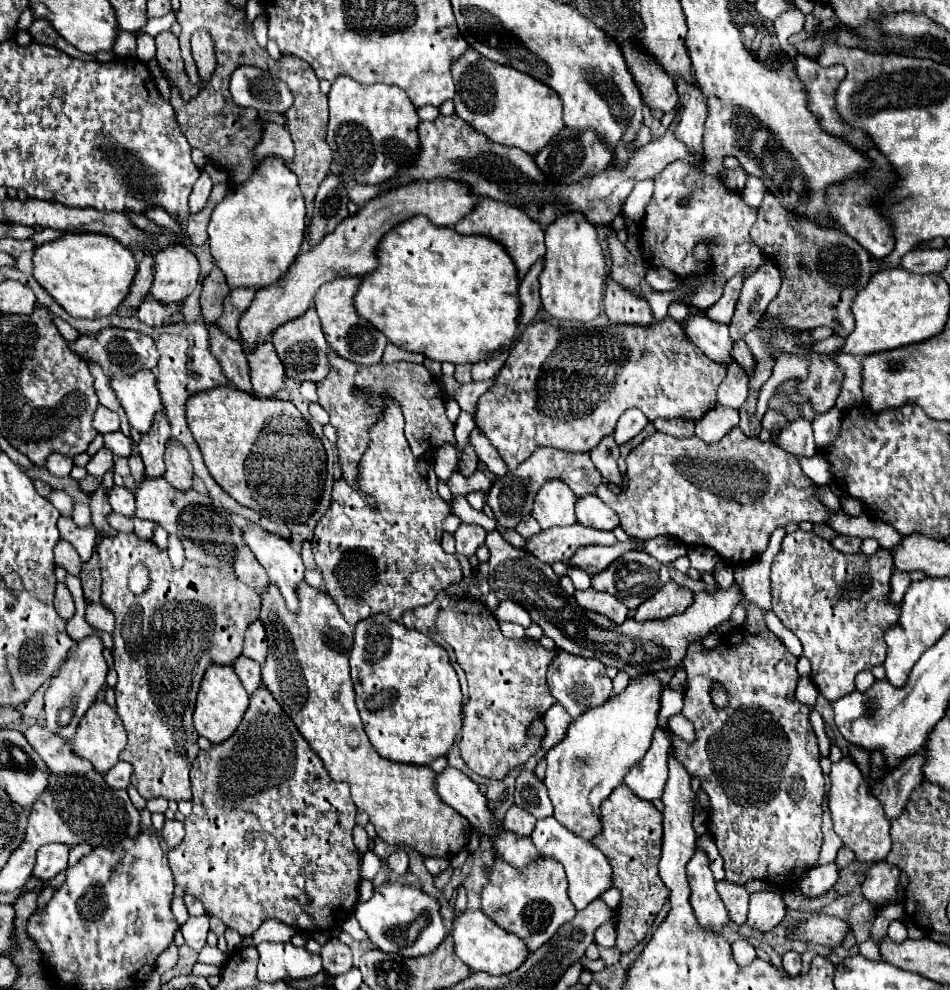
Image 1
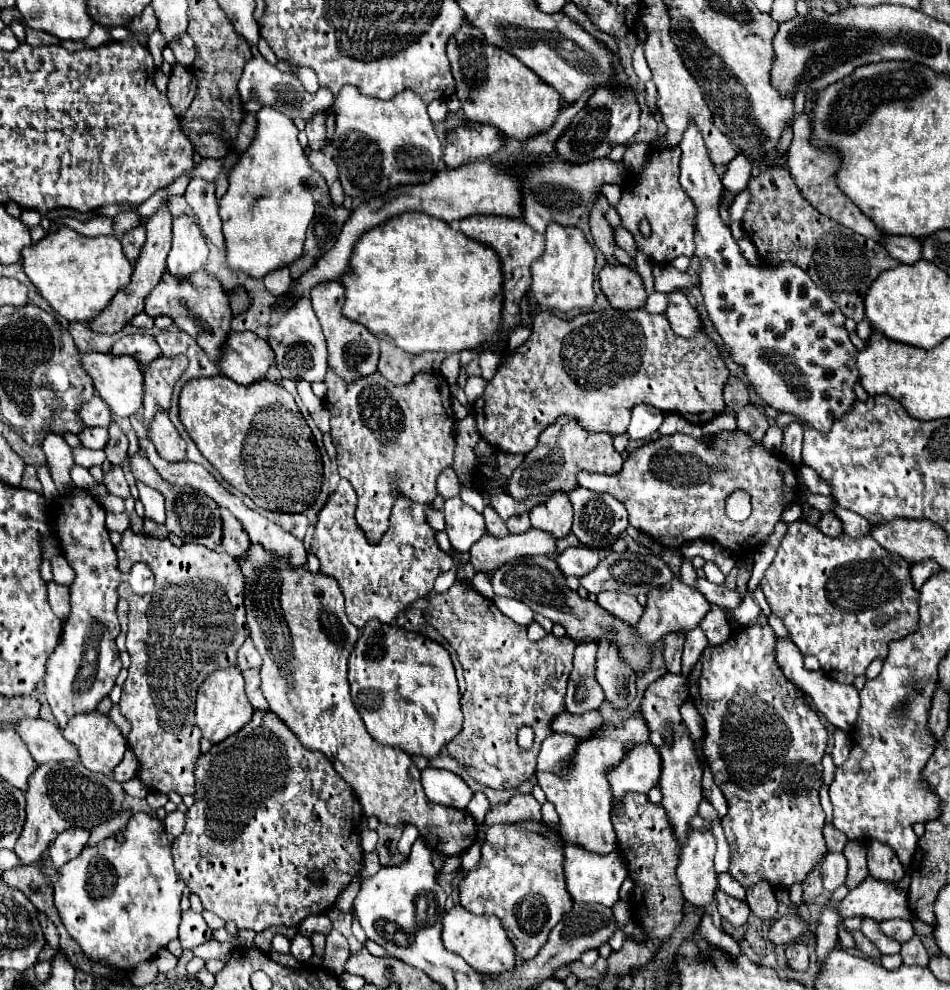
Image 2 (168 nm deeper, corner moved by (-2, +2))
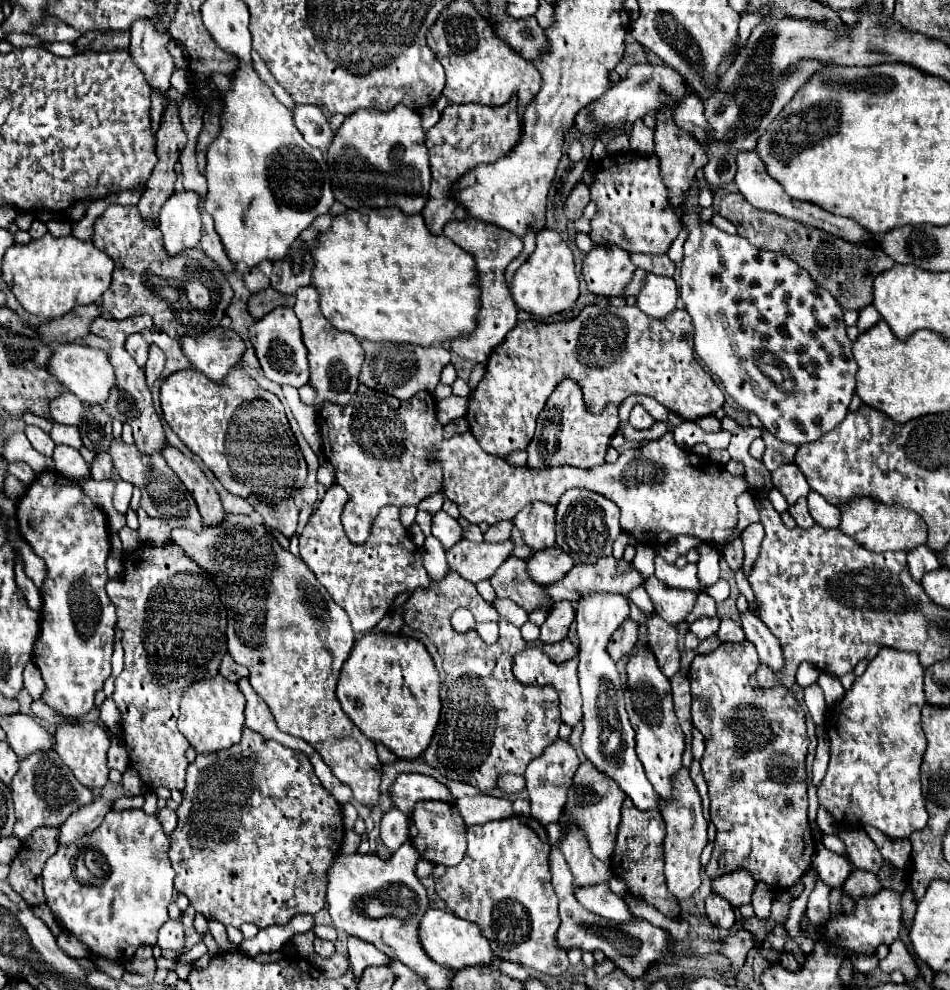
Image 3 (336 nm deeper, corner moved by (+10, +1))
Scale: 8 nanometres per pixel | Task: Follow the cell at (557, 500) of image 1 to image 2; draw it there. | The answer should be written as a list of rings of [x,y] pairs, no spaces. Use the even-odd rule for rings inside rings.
[[[557,492],[545,504],[535,506],[529,516],[533,528],[539,528],[555,538],[563,538],[571,532],[573,510],[571,510],[571,502],[567,500],[567,494],[563,492]]]

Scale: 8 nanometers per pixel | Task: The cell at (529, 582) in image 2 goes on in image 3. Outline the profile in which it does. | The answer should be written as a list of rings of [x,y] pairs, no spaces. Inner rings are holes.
[[[509,557],[493,573],[491,585],[497,593],[497,597],[507,597],[507,599],[515,601],[527,613],[531,613],[539,607],[545,607],[545,605],[549,609],[553,609],[551,597],[547,595],[547,591],[543,591],[545,587],[531,579],[529,569],[527,569],[527,559]]]

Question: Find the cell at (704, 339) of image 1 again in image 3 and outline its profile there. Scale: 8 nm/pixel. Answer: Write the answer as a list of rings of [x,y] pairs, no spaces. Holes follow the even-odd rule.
[[[649,273],[643,291],[637,295],[637,307],[653,319],[667,319],[677,307],[677,297],[673,279]]]

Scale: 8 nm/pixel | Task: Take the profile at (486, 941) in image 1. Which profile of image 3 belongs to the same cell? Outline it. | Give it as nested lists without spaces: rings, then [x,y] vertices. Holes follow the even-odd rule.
[[[429,909],[419,925],[419,941],[423,943],[425,953],[441,965],[453,967],[453,969],[467,969],[467,967],[487,967],[491,965],[493,959],[493,951],[489,941],[485,939],[483,931],[479,929],[477,923],[473,921],[465,921],[449,911],[439,911],[439,909]]]

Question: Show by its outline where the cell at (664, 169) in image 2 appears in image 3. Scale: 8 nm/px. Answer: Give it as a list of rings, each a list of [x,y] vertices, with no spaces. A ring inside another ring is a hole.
[[[633,151],[607,155],[597,169],[595,183],[591,185],[591,201],[597,205],[597,215],[591,219],[591,239],[595,245],[617,245],[627,253],[661,255],[667,253],[671,243],[681,233],[681,219],[669,203],[669,191],[659,171],[655,155],[637,155]]]

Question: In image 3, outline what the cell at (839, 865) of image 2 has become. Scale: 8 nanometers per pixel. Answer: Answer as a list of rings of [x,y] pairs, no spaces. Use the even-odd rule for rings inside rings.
[[[819,845],[819,849],[813,855],[813,867],[815,867],[819,879],[827,887],[841,887],[853,869],[845,857],[837,855],[833,851],[827,851],[823,845]]]

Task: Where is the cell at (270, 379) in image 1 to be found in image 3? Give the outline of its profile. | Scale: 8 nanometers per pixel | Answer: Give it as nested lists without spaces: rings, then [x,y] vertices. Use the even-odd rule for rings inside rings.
[[[215,327],[199,337],[187,335],[179,343],[193,367],[215,383],[223,383],[227,373],[239,365],[245,353],[245,341],[233,329],[223,327]]]

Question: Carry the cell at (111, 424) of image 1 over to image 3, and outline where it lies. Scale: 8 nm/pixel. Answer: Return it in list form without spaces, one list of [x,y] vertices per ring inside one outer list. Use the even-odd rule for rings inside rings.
[[[67,391],[49,403],[49,411],[51,411],[51,419],[57,423],[79,425],[85,413],[85,405],[77,399],[77,395],[71,395],[71,391]]]

